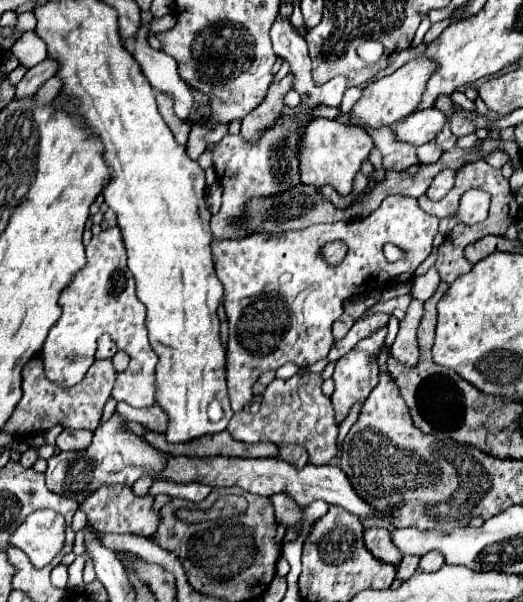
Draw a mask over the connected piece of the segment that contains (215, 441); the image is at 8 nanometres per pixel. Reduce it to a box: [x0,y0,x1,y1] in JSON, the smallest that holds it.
[145,428,277,458]

